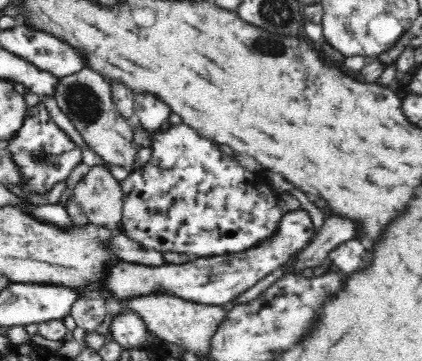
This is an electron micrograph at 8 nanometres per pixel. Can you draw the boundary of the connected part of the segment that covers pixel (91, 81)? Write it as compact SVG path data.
M88 67L74 75L60 78L60 87L54 98L60 110L68 116L80 133L88 148L110 165L123 167L132 174L138 170L136 161L138 161L140 147L138 143L134 145L133 127L114 105L110 84L105 76Z

